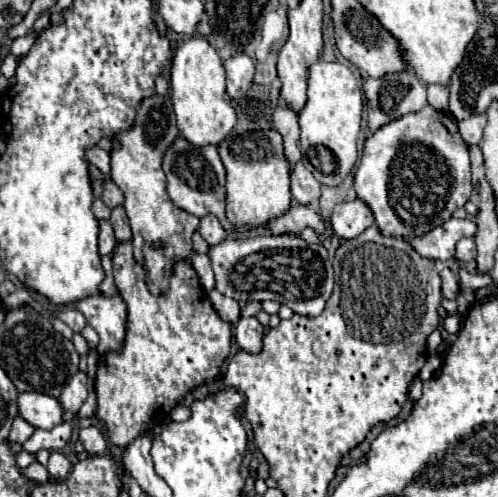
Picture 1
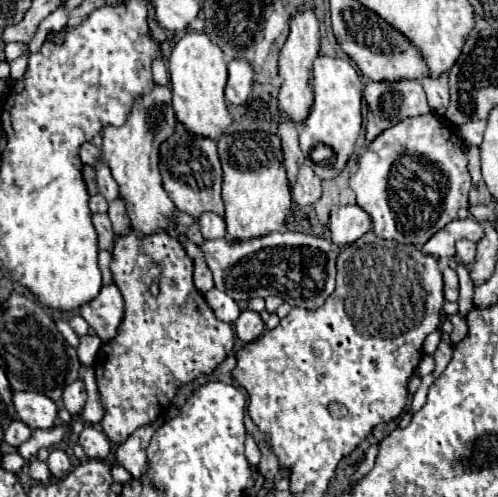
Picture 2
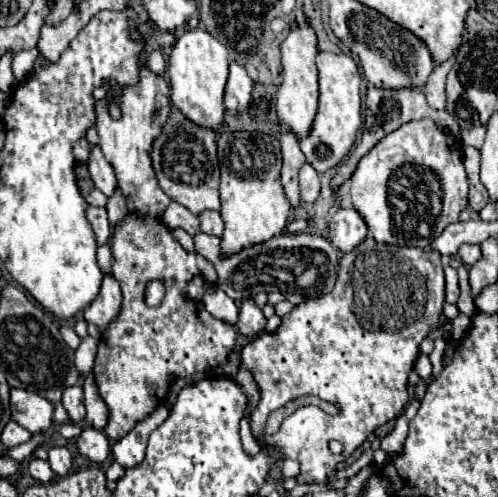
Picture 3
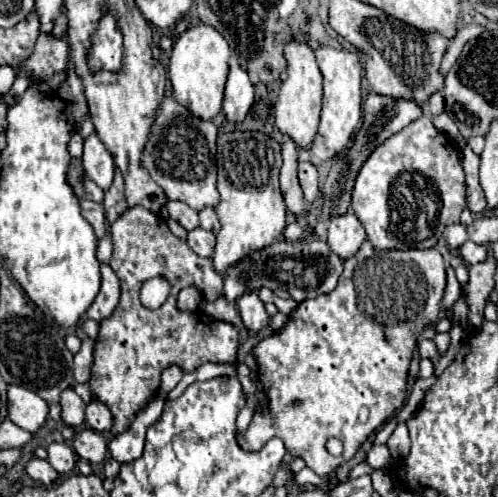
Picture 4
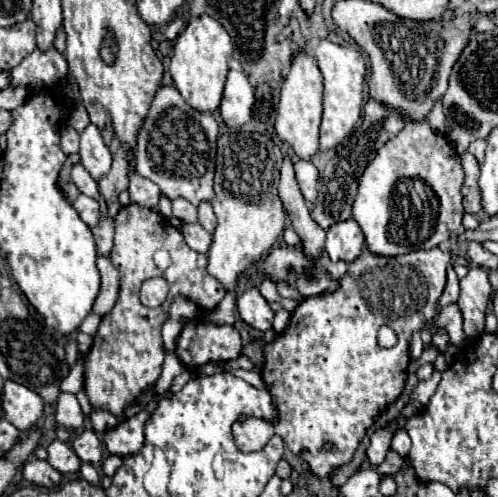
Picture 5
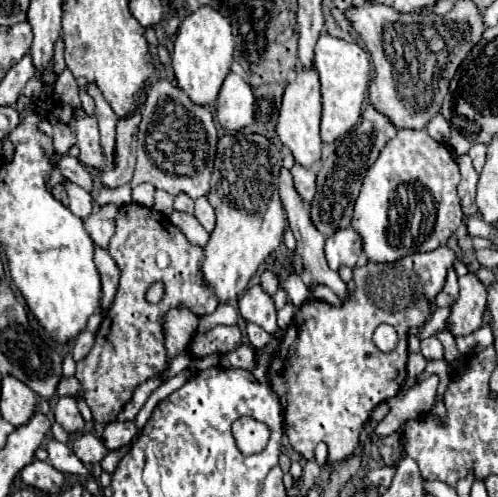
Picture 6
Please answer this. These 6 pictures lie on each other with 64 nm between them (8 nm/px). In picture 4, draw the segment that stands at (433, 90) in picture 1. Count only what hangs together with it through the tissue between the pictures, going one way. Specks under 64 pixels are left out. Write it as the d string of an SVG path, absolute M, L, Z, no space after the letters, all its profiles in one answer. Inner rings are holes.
M464 26L458 30L440 64L440 74L442 76L450 71L454 62L457 62L464 45L472 38L478 38L480 32L482 32L480 26ZM434 92L434 94L428 98L428 110L430 110L430 114L440 114L440 112L444 112L442 92Z

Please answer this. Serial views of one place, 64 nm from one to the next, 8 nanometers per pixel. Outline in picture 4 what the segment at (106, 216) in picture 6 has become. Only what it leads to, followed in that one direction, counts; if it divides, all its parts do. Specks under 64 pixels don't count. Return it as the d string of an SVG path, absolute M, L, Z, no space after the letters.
M106 234L104 240L98 242L96 256L98 256L98 262L100 264L108 264L110 262L110 256L112 256L112 240L110 240L110 234Z

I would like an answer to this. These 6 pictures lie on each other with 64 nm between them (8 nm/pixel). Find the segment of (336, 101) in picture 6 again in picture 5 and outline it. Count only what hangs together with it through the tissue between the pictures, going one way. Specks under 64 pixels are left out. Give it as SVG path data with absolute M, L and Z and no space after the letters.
M320 40L318 48L314 50L314 56L324 76L324 114L322 114L322 126L320 126L320 152L326 152L338 146L340 142L344 142L360 120L366 62L362 52L350 46L332 44L328 40Z

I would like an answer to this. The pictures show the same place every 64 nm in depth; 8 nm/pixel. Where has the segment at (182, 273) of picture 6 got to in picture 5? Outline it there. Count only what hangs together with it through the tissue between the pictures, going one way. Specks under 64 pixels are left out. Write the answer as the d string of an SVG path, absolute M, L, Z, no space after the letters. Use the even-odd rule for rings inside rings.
M128 204L118 212L114 220L114 230L116 234L110 260L114 268L120 272L120 298L112 308L110 316L106 314L102 318L98 334L94 336L90 354L86 358L84 388L94 408L100 406L112 412L116 418L122 418L126 408L130 408L136 402L136 398L146 392L146 388L154 386L162 372L162 362L168 350L164 348L160 330L162 324L168 320L168 308L174 296L186 294L200 308L214 308L224 298L224 288L216 278L208 274L208 258L200 256L198 252L192 252L184 242L184 236L178 230L174 230L162 214L150 208L142 208L138 204ZM162 248L168 250L172 260L164 272L154 264L154 252ZM154 276L164 276L170 284L170 292L162 306L146 308L140 304L138 292L142 282Z

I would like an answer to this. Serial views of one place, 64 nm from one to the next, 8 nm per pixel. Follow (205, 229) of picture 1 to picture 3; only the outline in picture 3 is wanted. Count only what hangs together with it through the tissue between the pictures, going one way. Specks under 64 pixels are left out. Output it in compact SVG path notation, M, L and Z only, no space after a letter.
M206 210L206 212L202 212L198 218L200 218L200 228L202 228L204 234L222 236L222 232L224 232L224 222L222 222L220 212Z

